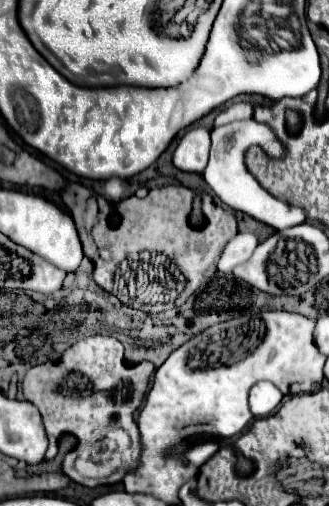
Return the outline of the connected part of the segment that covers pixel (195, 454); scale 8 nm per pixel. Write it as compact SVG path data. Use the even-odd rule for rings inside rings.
M207 440L207 442L199 442L199 444L189 446L189 448L183 452L183 458L185 458L185 462L189 462L189 464L193 464L193 466L199 468L199 466L205 464L217 450L219 450L219 444L215 444L213 440Z

